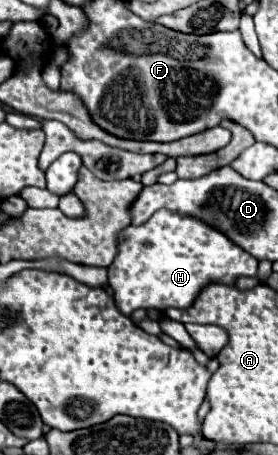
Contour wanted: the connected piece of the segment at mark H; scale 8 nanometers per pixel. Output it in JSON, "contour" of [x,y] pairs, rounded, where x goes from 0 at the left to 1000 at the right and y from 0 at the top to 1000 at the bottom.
{"contour":[[[565,462],[522,492],[507,497],[457,497],[428,514],[421,536],[421,563],[406,580],[392,585],[392,629],[414,646],[421,677],[471,695],[478,681],[522,677],[522,681],[594,681],[594,677],[680,677],[709,646],[745,629],[752,620],[802,620],[802,624],[845,624],[845,611],[860,607],[917,607],[932,571],[910,567],[896,554],[860,545],[845,532],[831,532],[802,510],[752,497],[745,488],[637,470],[615,462]]]}

